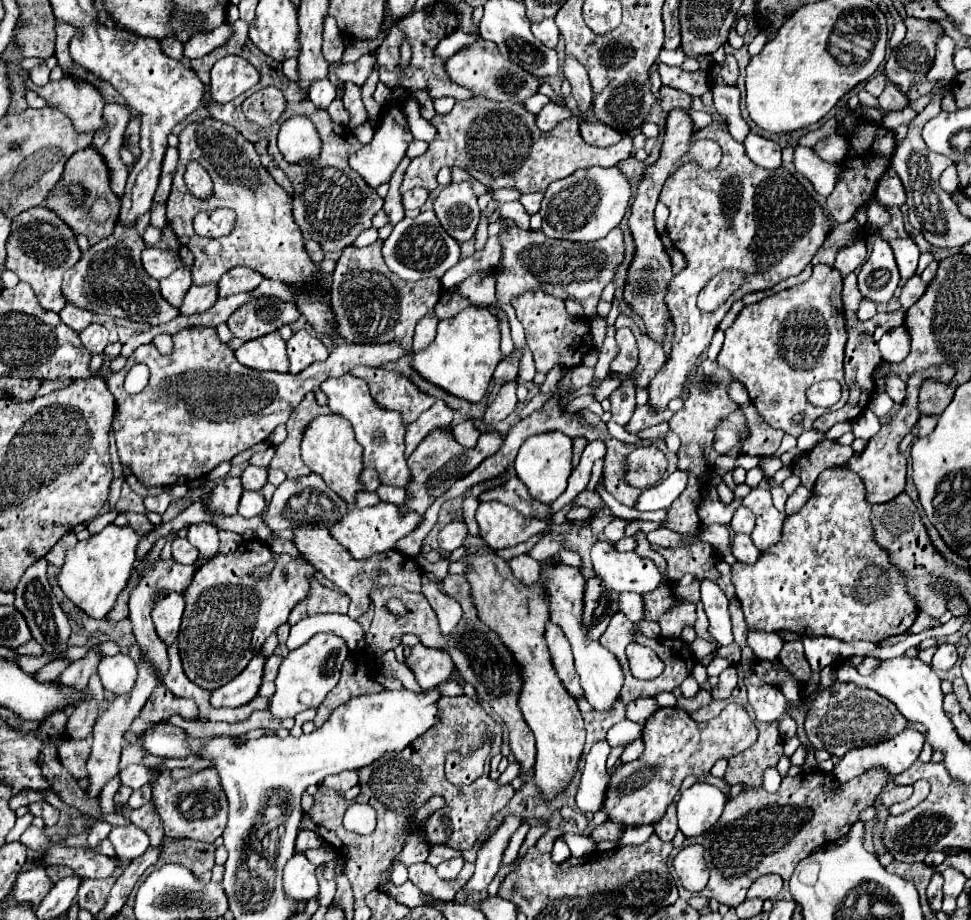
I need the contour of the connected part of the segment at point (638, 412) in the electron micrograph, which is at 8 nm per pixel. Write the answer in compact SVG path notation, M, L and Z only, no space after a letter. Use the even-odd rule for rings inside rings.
M637 406L637 408L635 408L633 418L631 418L629 424L625 426L625 432L637 435L641 430L645 430L645 428L651 428L651 426L655 426L655 424L661 424L661 422L671 420L671 416L673 416L671 410L665 410L665 412L661 412L661 414L651 414L647 408L649 408L649 406Z

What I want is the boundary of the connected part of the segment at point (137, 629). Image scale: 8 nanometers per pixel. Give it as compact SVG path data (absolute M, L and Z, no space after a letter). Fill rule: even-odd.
M175 560L157 562L153 570L143 574L143 578L139 580L139 586L131 592L131 598L129 598L129 618L133 624L135 640L143 652L149 652L149 664L153 664L153 668L157 668L159 680L163 680L165 672L169 670L169 656L167 656L167 646L159 640L159 636L153 628L151 610L153 610L153 604L157 602L157 596L161 596L161 592L183 592L189 586L193 574L195 574L195 566L183 566L183 564L177 564Z

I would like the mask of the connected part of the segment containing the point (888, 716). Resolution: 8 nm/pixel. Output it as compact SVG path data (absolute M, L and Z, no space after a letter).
M835 682L831 688L819 692L813 708L805 716L805 732L807 732L811 746L815 750L827 750L831 756L839 756L839 758L845 752L849 752L851 748L861 748L861 746L869 746L869 744L879 744L881 740L891 740L893 736L901 734L907 728L907 724L909 722L905 720L905 716L901 716L901 712L897 712L897 708L893 708L893 702L885 700L883 696L879 696L877 692L873 692L869 688L861 688L861 686L849 684L849 682Z

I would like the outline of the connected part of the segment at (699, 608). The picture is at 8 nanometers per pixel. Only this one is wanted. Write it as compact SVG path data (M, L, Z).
M701 601L696 605L696 612L697 612L697 620L693 626L696 635L699 638L709 640L709 642L713 642L713 644L715 644L715 650L713 651L713 653L715 653L719 647L715 639L708 632L709 622L705 614L705 610L703 610L703 604Z

